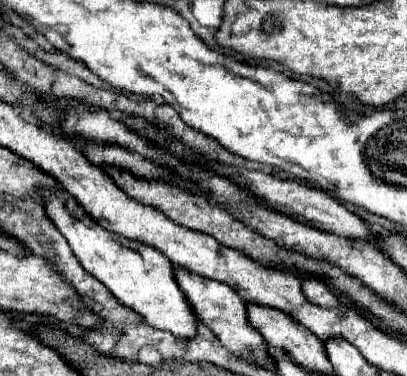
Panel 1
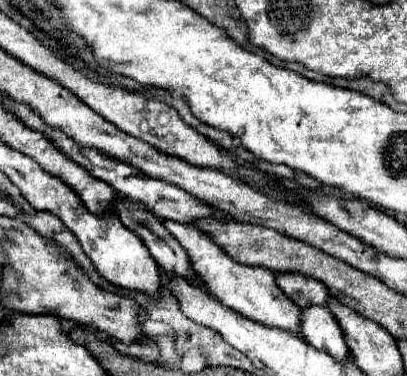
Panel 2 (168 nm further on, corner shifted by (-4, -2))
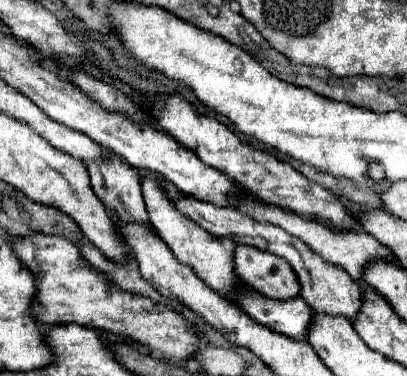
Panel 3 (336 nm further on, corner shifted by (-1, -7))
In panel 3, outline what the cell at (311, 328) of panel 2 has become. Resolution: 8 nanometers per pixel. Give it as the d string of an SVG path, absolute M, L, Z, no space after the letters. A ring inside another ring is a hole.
M243 292L237 302L255 322L271 328L273 332L297 340L307 340L309 322L315 314L305 304L305 300L301 300L301 296L281 302L271 300L259 292Z

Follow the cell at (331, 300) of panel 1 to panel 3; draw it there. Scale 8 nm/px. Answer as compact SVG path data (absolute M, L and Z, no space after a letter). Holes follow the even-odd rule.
M239 244L235 248L235 270L239 280L243 280L249 288L273 300L301 296L297 274L285 260L269 252Z

